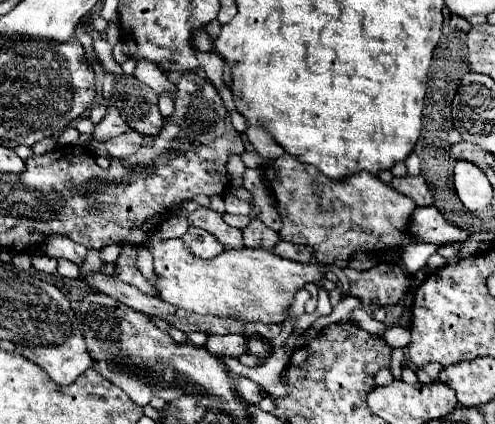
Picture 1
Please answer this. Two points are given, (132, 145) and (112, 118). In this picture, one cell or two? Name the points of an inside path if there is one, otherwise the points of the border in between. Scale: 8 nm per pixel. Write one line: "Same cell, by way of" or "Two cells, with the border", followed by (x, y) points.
Two cells, with the border (105, 142), (107, 142), (109, 139), (112, 139), (113, 137), (116, 137), (117, 135), (122, 135), (123, 133), (130, 133), (132, 130)

